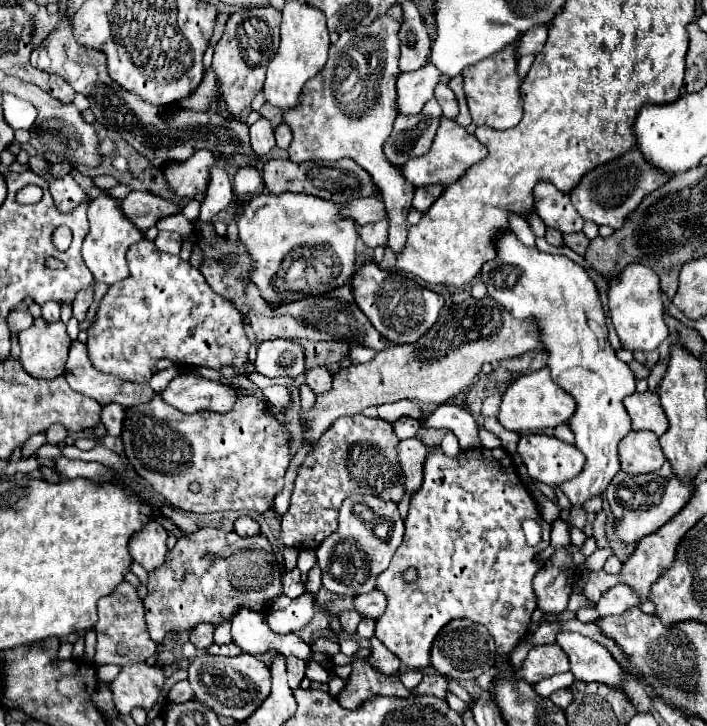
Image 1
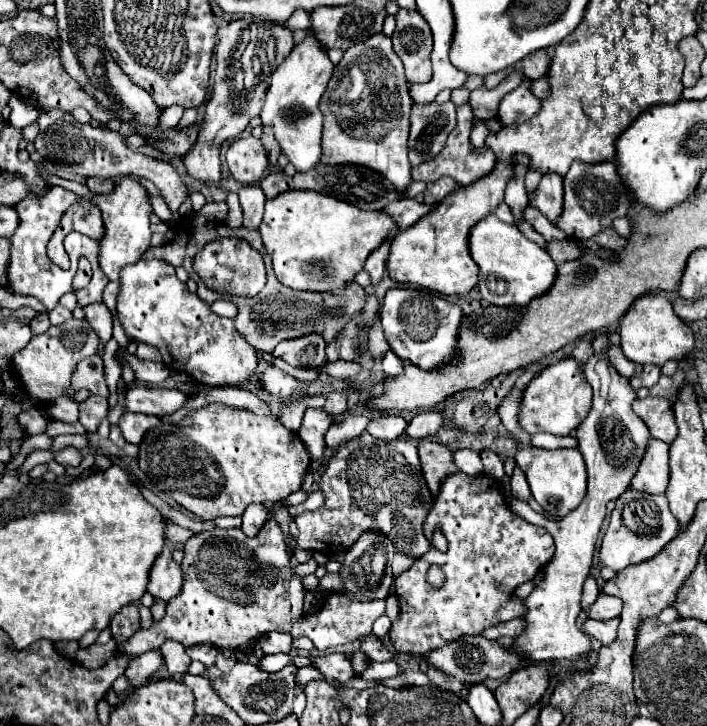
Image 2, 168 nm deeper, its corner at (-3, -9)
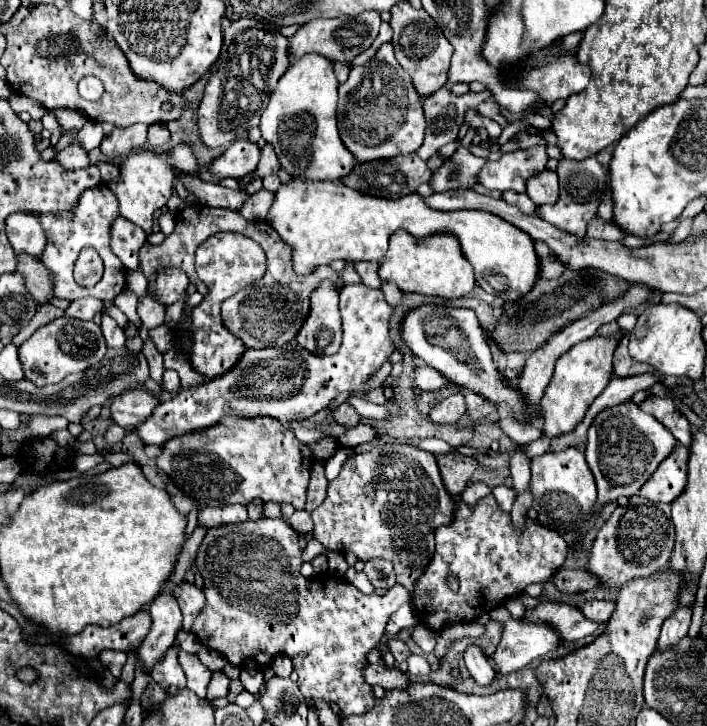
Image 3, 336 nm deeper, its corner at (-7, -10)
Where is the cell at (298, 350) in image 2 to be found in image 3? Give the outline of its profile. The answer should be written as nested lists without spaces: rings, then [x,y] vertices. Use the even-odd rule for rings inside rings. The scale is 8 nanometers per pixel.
[[[324,282],[312,292],[312,308],[296,342],[310,354],[326,356],[340,348],[342,322],[338,314],[338,292],[332,282]]]

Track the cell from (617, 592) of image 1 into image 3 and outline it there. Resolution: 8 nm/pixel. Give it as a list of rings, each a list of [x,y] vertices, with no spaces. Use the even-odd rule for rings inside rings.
[[[592,600],[580,606],[582,614],[594,622],[608,622],[610,616],[614,614],[614,608],[616,608],[614,600]]]

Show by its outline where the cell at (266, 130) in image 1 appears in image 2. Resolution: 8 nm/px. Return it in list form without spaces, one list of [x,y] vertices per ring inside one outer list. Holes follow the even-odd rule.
[[[246,137],[246,139],[236,139],[226,153],[226,161],[230,167],[230,173],[234,175],[236,181],[242,185],[248,183],[258,183],[268,167],[268,157],[266,149],[260,139],[256,137]]]

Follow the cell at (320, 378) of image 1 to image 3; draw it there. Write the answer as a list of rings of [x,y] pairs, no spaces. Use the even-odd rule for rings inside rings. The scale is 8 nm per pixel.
[[[340,404],[336,410],[334,410],[334,420],[338,422],[338,424],[344,424],[344,426],[348,426],[348,428],[352,428],[352,426],[356,426],[358,422],[360,422],[360,416],[358,416],[358,412],[350,406],[350,404]]]

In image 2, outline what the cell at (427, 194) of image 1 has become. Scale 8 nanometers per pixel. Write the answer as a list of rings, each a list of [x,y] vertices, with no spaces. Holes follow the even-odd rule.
[[[442,177],[436,183],[428,183],[428,189],[424,191],[426,203],[440,203],[444,197],[448,197],[454,189],[458,189],[458,183],[454,179]]]

